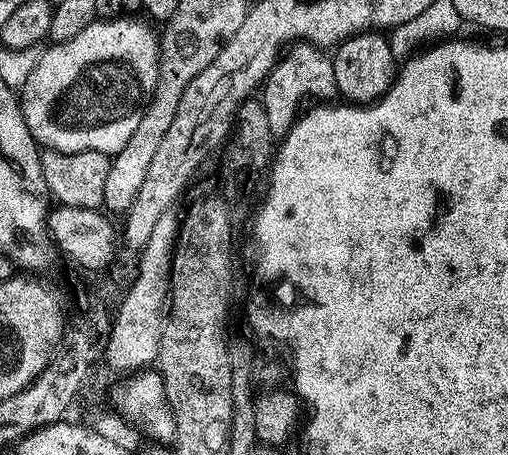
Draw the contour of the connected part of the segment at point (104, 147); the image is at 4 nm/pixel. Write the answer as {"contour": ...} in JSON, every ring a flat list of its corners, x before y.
{"contour":[[139,16,96,20,89,28,77,32,73,40,57,42,44,49,37,68,21,91,25,124,40,147,57,152,92,150,113,156,129,144,129,136,133,136,137,124,141,124,141,116,145,116,159,83,161,38,154,28,150,21]]}

